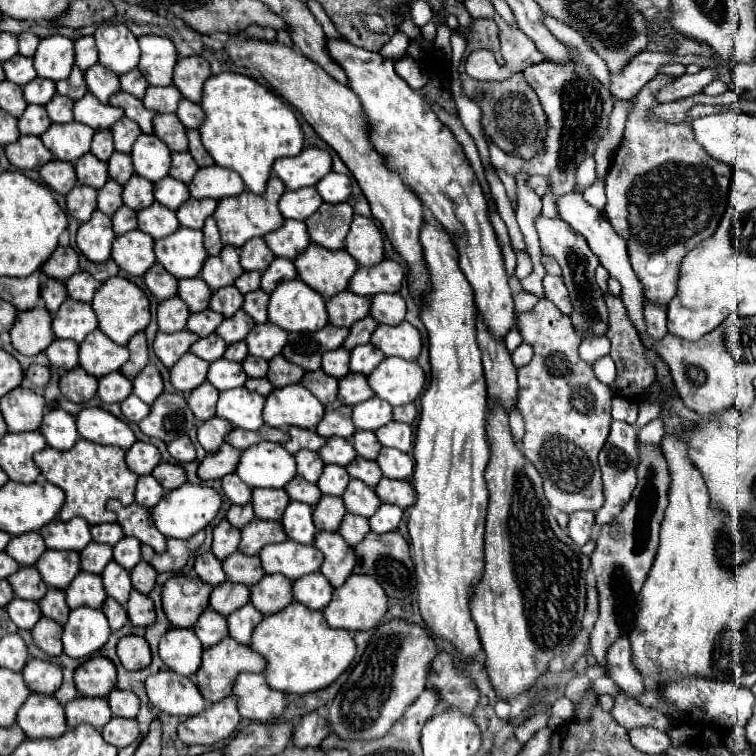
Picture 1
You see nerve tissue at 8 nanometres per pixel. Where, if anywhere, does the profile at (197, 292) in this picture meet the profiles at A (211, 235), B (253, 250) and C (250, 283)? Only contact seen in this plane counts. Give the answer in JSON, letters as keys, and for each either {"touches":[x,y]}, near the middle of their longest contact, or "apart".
{"A":"apart","B":"apart","C":"apart"}

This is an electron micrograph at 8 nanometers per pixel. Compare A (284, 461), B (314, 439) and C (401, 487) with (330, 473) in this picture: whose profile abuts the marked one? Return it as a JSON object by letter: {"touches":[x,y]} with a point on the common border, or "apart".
{"A":"apart","B":"apart","C":"apart"}

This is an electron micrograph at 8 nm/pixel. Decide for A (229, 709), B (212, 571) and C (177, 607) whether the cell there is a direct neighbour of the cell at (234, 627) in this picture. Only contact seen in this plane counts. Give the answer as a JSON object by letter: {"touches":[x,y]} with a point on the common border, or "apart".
{"A":"apart","B":"apart","C":"apart"}

